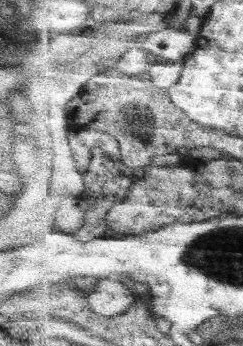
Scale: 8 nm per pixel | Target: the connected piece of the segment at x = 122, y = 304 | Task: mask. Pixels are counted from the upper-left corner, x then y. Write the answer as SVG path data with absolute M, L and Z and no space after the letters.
M110 279L99 280L86 295L93 312L106 318L126 314L137 297L135 291L132 292L126 284Z

